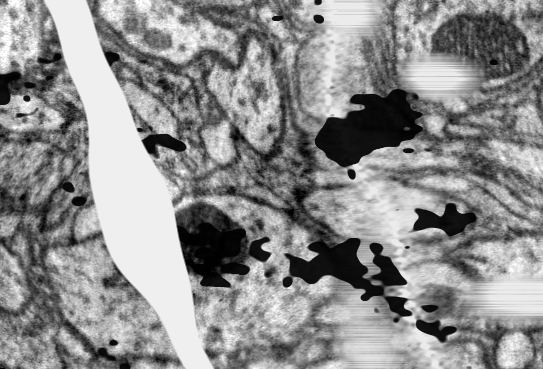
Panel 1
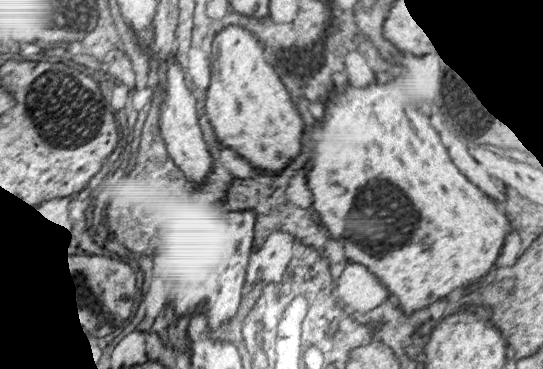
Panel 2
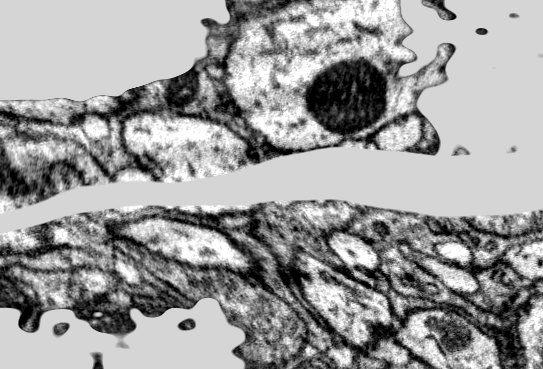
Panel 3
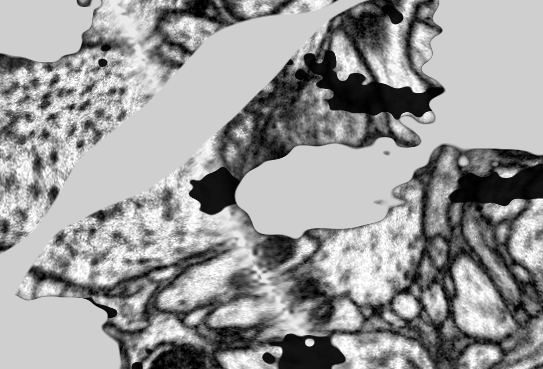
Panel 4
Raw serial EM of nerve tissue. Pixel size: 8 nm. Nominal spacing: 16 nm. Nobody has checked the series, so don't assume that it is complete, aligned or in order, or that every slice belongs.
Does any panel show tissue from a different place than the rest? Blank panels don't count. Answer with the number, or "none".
4

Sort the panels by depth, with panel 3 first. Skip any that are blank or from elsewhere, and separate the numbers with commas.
3, 2, 1

